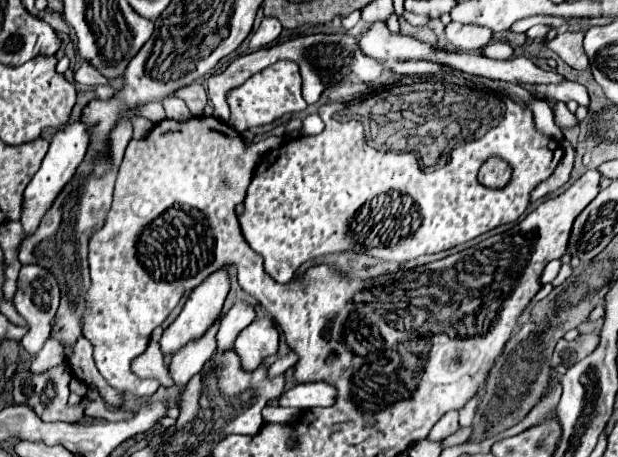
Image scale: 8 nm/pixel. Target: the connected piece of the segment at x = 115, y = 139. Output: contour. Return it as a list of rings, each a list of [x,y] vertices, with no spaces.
[[[120,119],[114,127],[114,133],[110,135],[110,157],[114,163],[114,169],[102,177],[74,177],[70,183],[60,191],[48,213],[44,215],[38,231],[28,237],[22,243],[20,249],[20,263],[22,265],[42,265],[48,269],[58,285],[60,285],[60,307],[56,313],[56,323],[52,327],[52,337],[56,337],[64,345],[64,359],[70,357],[70,349],[74,347],[76,337],[82,337],[82,319],[86,313],[86,293],[90,291],[90,267],[88,267],[88,241],[92,233],[102,229],[106,221],[106,213],[112,205],[112,193],[114,193],[114,179],[118,165],[124,157],[124,149],[128,141],[132,139],[132,125],[128,119]]]

